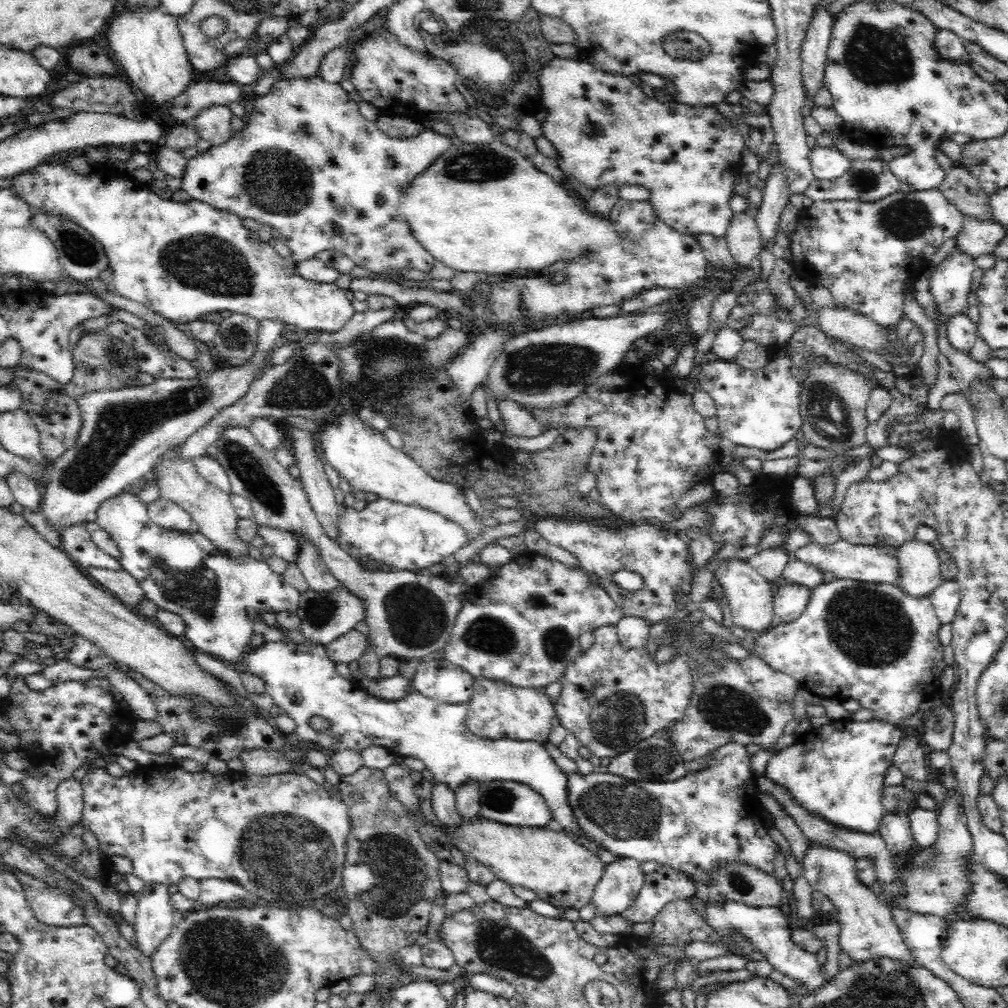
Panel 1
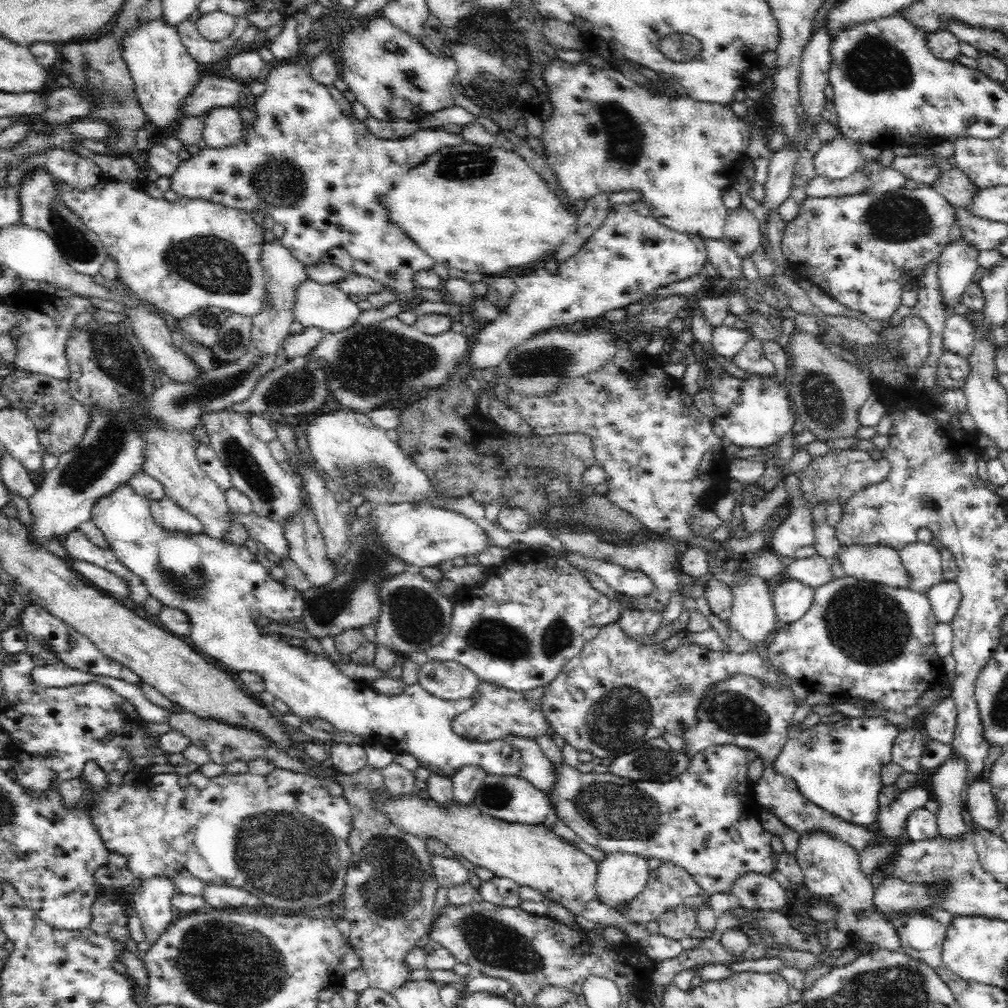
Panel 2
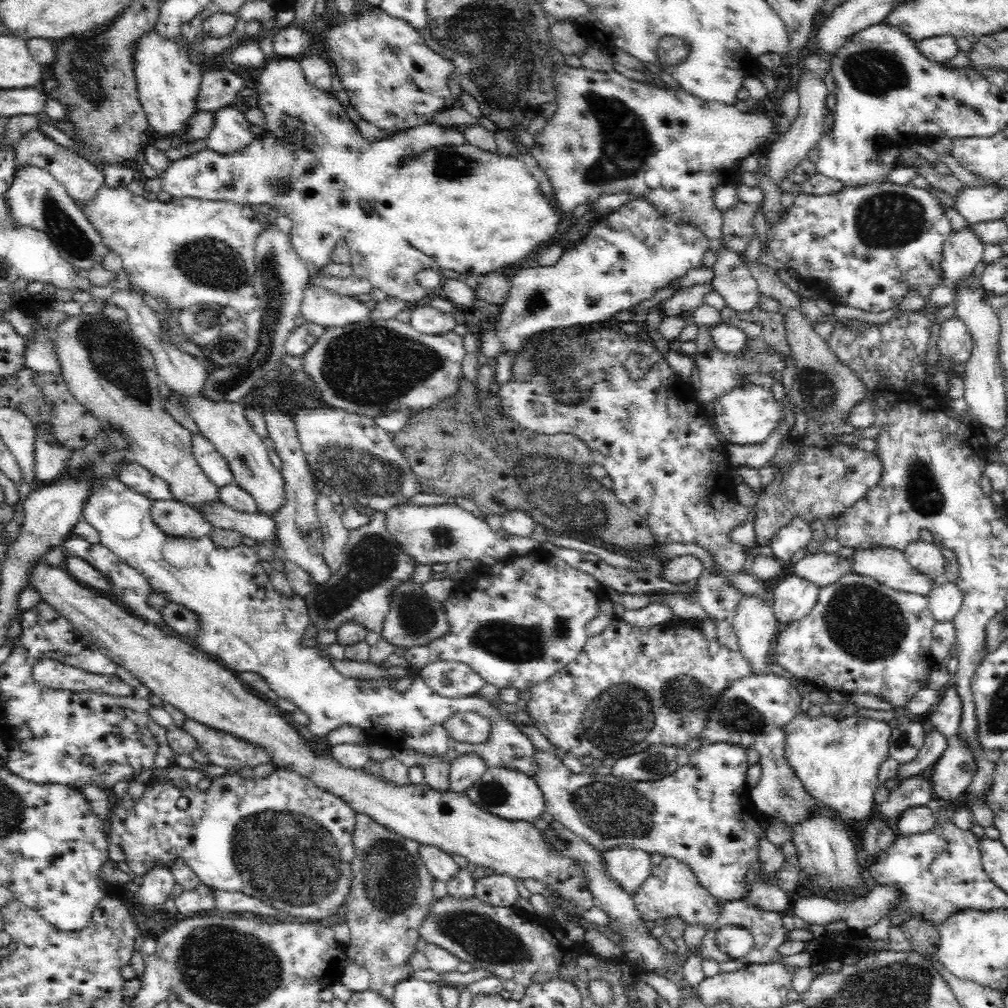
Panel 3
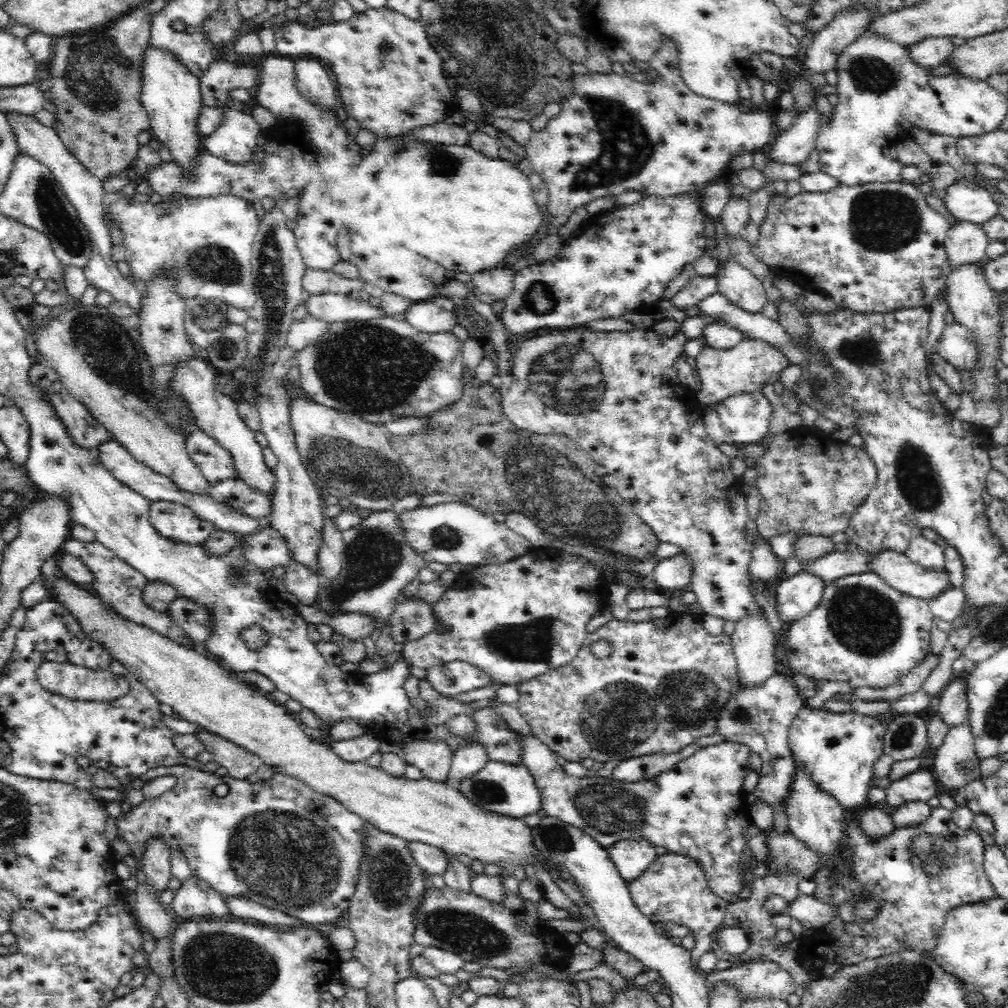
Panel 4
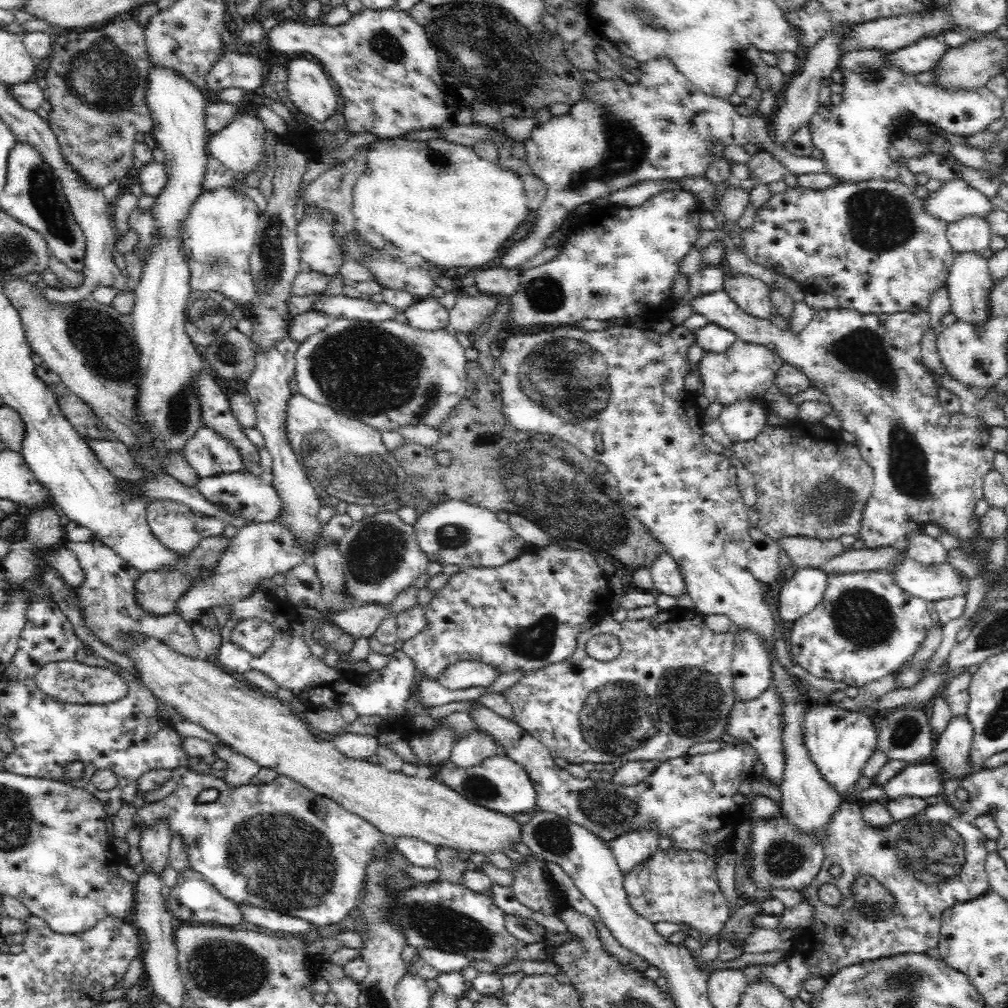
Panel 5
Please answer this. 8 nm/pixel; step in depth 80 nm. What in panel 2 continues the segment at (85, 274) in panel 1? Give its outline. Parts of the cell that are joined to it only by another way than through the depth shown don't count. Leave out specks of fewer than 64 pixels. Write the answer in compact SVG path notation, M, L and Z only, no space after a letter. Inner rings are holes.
M44 168L30 170L22 183L18 185L18 191L22 200L22 224L43 230L62 252L63 259L70 265L70 268L78 274L96 276L102 265L109 257L105 251L102 241L82 221L71 214L67 209L52 205L51 180L49 173Z

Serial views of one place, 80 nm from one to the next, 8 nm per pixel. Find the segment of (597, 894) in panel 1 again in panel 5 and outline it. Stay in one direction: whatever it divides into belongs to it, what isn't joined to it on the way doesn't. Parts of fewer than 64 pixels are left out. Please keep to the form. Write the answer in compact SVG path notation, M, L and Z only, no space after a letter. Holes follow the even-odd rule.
M652 831L629 833L607 843L614 855L619 869L624 874L646 862L654 853L658 853L659 839Z

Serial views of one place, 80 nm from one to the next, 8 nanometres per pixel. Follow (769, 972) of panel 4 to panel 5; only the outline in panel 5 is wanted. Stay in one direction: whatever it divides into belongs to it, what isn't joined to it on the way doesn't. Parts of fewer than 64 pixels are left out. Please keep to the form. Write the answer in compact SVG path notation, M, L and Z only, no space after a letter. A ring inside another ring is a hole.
M843 801L830 823L827 829L829 832L823 843L824 858L820 872L805 889L801 890L802 897L810 899L810 903L816 909L814 924L808 930L798 931L797 936L793 938L796 948L790 951L789 962L774 965L747 965L739 968L739 973L743 974L743 978L745 978L747 988L765 984L793 1000L799 996L802 989L801 982L807 976L833 975L838 972L838 969L845 966L873 961L879 957L906 953L932 954L940 940L941 920L946 910L962 902L980 898L991 890L989 878L985 873L987 837L972 824L971 820L965 819L954 807L942 801L928 805L924 813L918 814L914 818L893 821L892 826L884 831L866 827L863 816L860 814L860 803ZM834 864L838 864L842 868L840 876L830 874L830 866L834 866ZM862 874L875 878L893 898L893 903L881 913L876 913L876 909L868 901L856 901L856 897L854 897L852 886ZM824 884L832 884L840 890L842 900L838 906L828 906L820 900L818 890Z

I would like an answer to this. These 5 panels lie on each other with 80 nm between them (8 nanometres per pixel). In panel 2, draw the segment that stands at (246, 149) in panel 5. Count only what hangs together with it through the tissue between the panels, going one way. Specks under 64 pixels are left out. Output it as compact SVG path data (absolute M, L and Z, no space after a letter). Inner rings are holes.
M220 107L206 112L200 118L202 123L202 137L209 148L223 148L234 146L244 135L242 119L232 107Z

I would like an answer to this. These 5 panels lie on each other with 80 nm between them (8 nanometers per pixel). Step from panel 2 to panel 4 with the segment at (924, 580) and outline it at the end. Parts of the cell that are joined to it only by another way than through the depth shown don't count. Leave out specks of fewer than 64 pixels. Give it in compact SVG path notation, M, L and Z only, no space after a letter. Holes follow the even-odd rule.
M922 534L908 544L905 556L926 571L945 572L944 550L935 542L926 539Z

